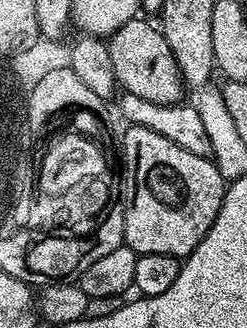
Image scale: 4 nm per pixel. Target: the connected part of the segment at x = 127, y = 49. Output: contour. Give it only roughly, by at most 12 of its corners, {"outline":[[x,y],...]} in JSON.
{"outline":[[129,20],[108,38],[122,92],[183,99],[161,27]]}

